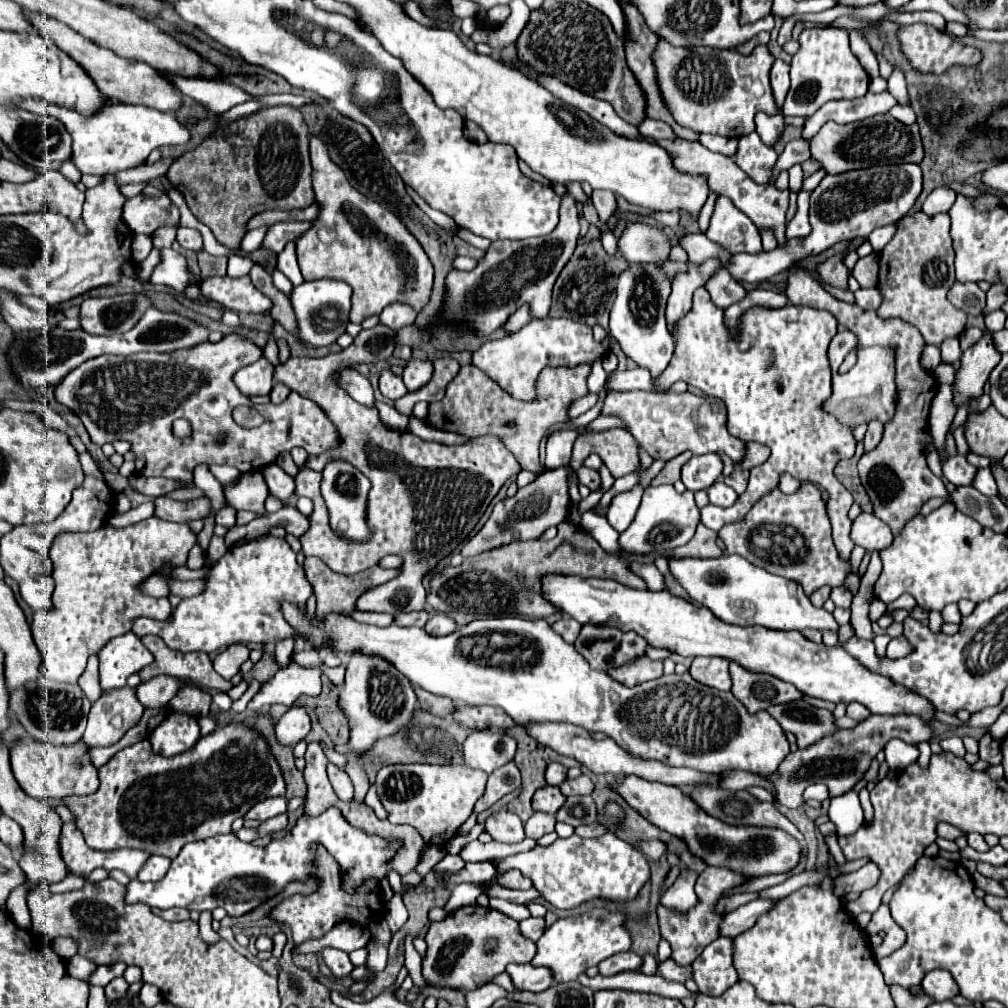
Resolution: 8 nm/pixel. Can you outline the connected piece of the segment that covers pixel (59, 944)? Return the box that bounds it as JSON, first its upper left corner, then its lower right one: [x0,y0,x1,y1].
[52,938,76,958]

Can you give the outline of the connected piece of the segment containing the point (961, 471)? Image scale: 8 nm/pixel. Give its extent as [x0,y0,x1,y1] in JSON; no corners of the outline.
[942,454,976,486]

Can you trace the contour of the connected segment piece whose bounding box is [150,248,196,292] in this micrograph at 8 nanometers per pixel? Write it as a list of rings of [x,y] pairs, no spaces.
[[[172,248],[160,250],[160,262],[156,264],[156,268],[150,276],[150,282],[152,284],[166,284],[166,286],[172,286],[182,292],[186,288],[188,280],[196,280],[196,278],[188,272],[184,256]]]

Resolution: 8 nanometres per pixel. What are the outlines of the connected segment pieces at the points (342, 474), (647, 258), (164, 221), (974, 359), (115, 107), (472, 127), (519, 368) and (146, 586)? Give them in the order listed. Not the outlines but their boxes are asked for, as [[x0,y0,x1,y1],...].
[[322,460,370,542],[618,224,676,262],[124,186,180,234],[954,332,1000,404],[20,100,190,174],[466,120,488,142],[472,318,614,401],[142,574,168,598]]

